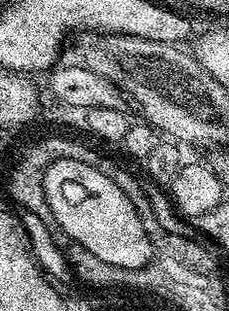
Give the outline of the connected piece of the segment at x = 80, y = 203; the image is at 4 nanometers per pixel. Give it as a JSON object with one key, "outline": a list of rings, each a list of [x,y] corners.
{"outline":[[[57,159],[45,171],[43,186],[49,211],[53,211],[53,219],[57,219],[64,238],[81,244],[90,254],[97,255],[102,262],[111,263],[113,267],[137,269],[149,263],[153,252],[149,235],[145,227],[141,227],[141,219],[133,203],[125,199],[125,191],[121,191],[121,187],[117,187],[117,183],[109,179],[109,175],[101,175],[101,171],[97,171],[97,167],[87,161]]]}

